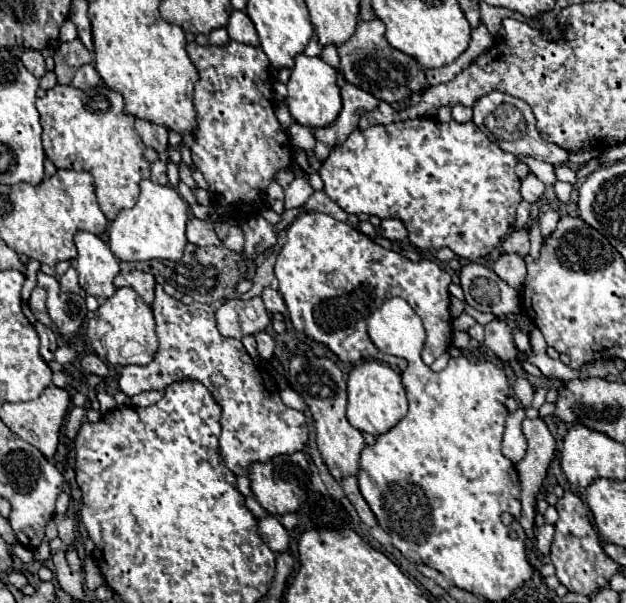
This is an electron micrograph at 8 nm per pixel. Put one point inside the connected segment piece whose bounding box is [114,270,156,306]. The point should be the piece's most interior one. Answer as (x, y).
(142, 282)

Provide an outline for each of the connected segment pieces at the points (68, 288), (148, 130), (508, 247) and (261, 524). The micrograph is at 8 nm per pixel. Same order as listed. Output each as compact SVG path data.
M70 266L68 270L66 270L66 274L64 276L60 276L58 278L58 282L60 282L60 288L66 292L66 294L70 294L70 292L80 292L80 286L78 286L78 274L76 274L76 270Z
M136 118L136 130L138 130L142 142L144 142L148 148L152 148L152 150L158 152L160 162L168 164L168 162L170 162L168 132L166 132L162 126L156 126L156 124L150 124L150 122L146 122L146 120L138 120L138 118Z
M522 228L522 230L514 230L508 234L508 238L502 240L500 244L500 252L514 252L520 256L526 256L530 252L530 230Z
M268 514L264 518L258 518L258 534L260 538L264 534L264 540L272 552L288 550L288 534L276 516Z

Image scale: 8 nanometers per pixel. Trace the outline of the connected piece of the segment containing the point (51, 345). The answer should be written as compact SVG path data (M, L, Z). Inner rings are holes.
M36 322L34 328L36 328L38 336L40 336L40 354L42 354L42 358L44 358L46 362L54 360L54 350L58 348L58 338L56 338L56 334L52 332L52 328L48 328L48 326L40 324L40 322Z

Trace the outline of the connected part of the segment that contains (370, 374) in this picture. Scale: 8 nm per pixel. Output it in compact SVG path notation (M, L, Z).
M368 360L358 364L348 376L348 422L360 430L370 432L372 436L386 434L392 426L396 426L408 412L406 392L400 382L400 374L390 366L380 364L376 360Z

